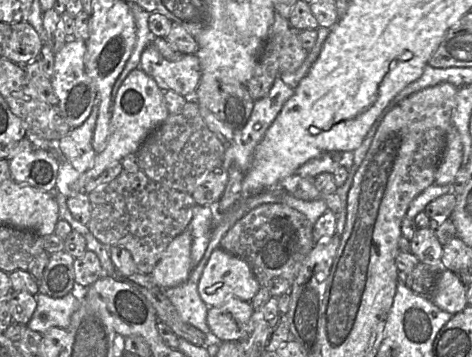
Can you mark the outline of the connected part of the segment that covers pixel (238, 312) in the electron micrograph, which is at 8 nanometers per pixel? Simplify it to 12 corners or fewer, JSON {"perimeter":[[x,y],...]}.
{"perimeter":[[237,297],[207,313],[210,333],[219,341],[240,341],[254,311]]}

